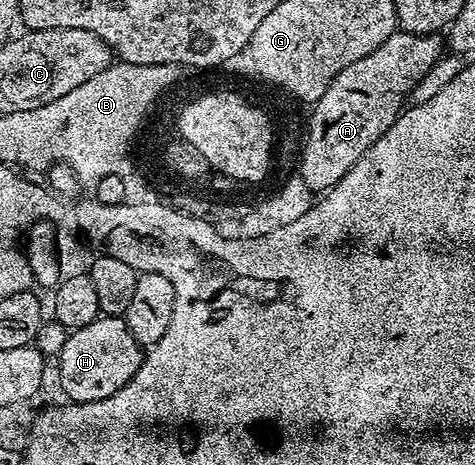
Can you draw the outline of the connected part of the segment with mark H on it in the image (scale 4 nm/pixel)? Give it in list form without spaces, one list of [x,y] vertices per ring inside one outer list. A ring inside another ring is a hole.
[[[100,315],[99,319],[89,322],[89,326],[74,329],[68,335],[57,355],[59,362],[59,388],[68,401],[76,404],[97,402],[101,398],[109,398],[141,366],[145,352],[130,334],[124,317]]]

